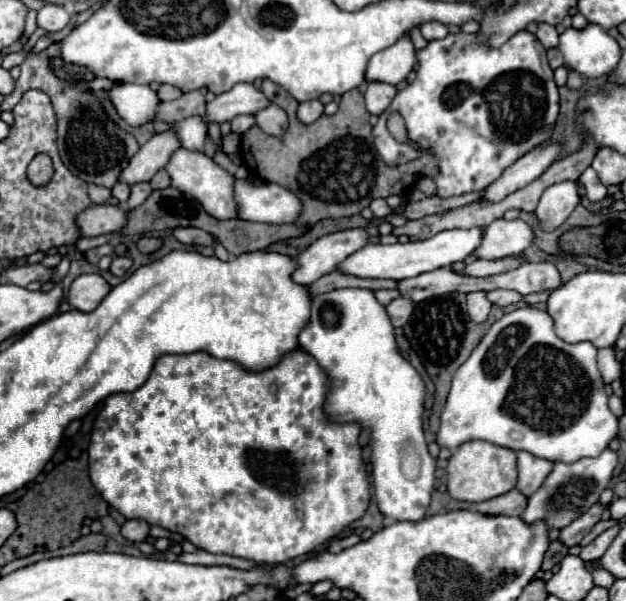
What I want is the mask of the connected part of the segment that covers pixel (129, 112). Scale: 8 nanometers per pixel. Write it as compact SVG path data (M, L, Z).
M114 83L108 91L108 97L116 113L130 125L142 127L156 121L156 109L160 105L158 93L148 85L136 83Z

